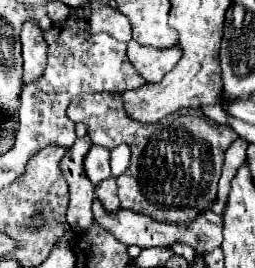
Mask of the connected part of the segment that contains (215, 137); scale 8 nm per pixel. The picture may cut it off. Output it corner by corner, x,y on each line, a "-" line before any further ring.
80,94
74,98
66,110
72,122
84,122
88,126
88,138
92,144
114,148
118,144
128,144
132,150
130,168
124,176
118,176
118,196
122,202
122,208
128,208
132,212
146,214
160,222
192,222
214,198
216,198
216,184
220,178
220,170
224,164
224,152
228,146
238,138
238,134
226,126
220,126
212,120
208,120
200,110
194,108
182,108
174,114
168,114
164,120
156,124
140,124
126,116
122,108
120,94

